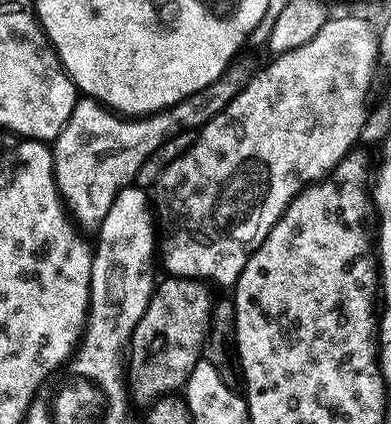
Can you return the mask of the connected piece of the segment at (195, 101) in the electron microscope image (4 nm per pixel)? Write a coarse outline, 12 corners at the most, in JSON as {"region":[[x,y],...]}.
{"region":[[249,79],[139,118],[77,99],[51,145],[77,225],[99,229],[154,150],[203,128]]}

